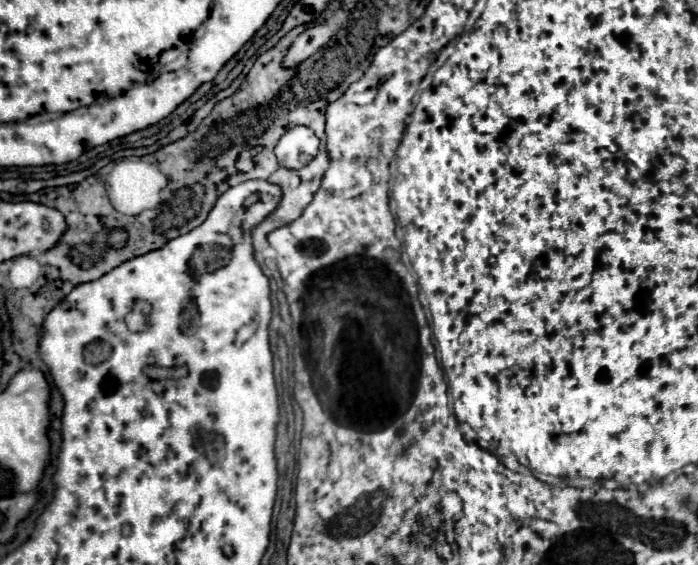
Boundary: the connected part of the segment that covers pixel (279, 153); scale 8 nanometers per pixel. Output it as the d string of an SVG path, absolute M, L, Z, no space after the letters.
M296 126L280 138L274 154L284 168L300 170L308 166L308 162L318 154L318 146L320 146L320 140L310 128Z

